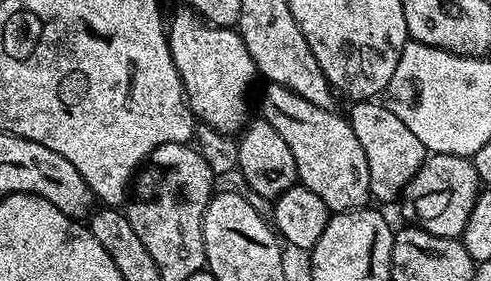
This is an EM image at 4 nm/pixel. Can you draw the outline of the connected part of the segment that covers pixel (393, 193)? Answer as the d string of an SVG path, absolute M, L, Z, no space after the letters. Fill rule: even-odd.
M374 99L356 100L350 105L349 119L353 134L357 134L357 142L361 142L361 150L365 150L365 158L369 162L369 186L372 197L376 201L387 204L390 200L398 201L402 197L407 184L421 170L429 155L427 147L413 135L413 130L393 114L386 103L380 104Z

